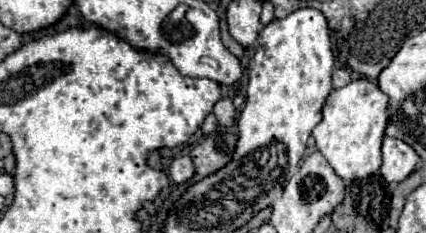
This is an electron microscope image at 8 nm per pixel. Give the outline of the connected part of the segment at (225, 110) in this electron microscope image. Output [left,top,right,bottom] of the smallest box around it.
[214,99,236,127]

